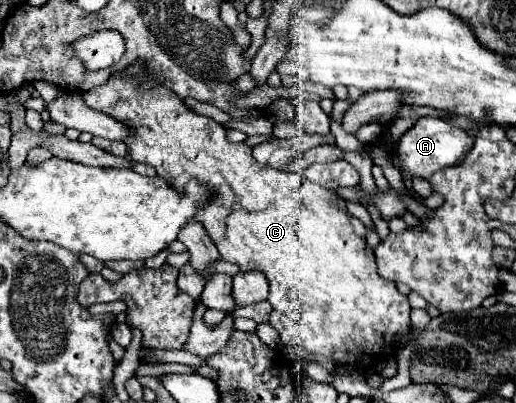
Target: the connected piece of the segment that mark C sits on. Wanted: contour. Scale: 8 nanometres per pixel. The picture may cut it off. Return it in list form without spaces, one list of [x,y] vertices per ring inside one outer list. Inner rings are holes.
[[[137,60],[135,64],[131,64],[129,68],[125,68],[125,72],[121,74],[115,74],[115,78],[111,78],[107,84],[103,86],[97,86],[95,90],[89,90],[83,94],[83,100],[89,108],[95,108],[95,110],[101,110],[109,116],[113,116],[115,120],[123,122],[127,128],[129,128],[129,136],[125,138],[125,144],[127,144],[127,150],[129,150],[129,156],[135,160],[135,162],[143,162],[143,164],[149,164],[157,170],[157,174],[165,180],[169,180],[179,192],[185,188],[185,184],[189,182],[189,178],[201,178],[201,182],[209,182],[213,186],[219,188],[219,194],[215,198],[209,200],[207,206],[203,206],[203,210],[197,214],[197,220],[205,226],[209,238],[215,242],[215,246],[219,248],[221,252],[221,258],[227,260],[227,262],[233,262],[237,264],[241,270],[259,270],[267,276],[269,280],[269,302],[273,304],[273,312],[271,312],[271,326],[279,332],[283,344],[289,344],[289,346],[303,346],[305,350],[311,350],[311,352],[317,352],[317,354],[323,354],[323,356],[329,356],[335,364],[339,366],[345,366],[345,368],[351,368],[351,370],[359,370],[363,372],[367,368],[367,354],[373,356],[375,352],[381,352],[383,350],[383,342],[385,344],[393,344],[395,342],[395,334],[399,332],[405,332],[405,330],[411,330],[411,322],[409,322],[409,302],[407,302],[407,296],[399,294],[399,290],[395,288],[395,282],[391,280],[385,280],[377,274],[377,266],[375,266],[375,254],[373,250],[367,246],[365,242],[365,226],[347,212],[345,208],[345,202],[341,202],[341,198],[337,198],[331,190],[323,188],[323,186],[317,186],[313,182],[309,182],[303,174],[297,174],[297,172],[291,172],[291,170],[275,170],[275,168],[269,168],[269,166],[263,166],[259,164],[253,154],[251,154],[251,146],[247,146],[245,142],[241,144],[233,144],[227,140],[227,132],[225,128],[215,122],[213,118],[209,116],[203,116],[203,114],[195,114],[191,108],[185,106],[185,102],[169,88],[161,86],[161,84],[155,84],[153,88],[149,90],[141,90],[141,80],[145,78],[145,70],[143,70],[143,64],[141,60]]]

